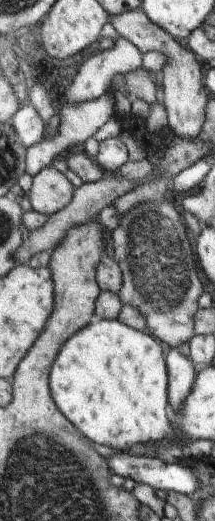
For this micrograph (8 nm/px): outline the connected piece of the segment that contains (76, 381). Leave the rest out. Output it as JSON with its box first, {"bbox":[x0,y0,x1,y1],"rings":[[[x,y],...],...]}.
{"bbox":[51,318,182,451],"rings":[[[95,318],[86,329],[82,329],[80,333],[76,333],[71,340],[60,350],[59,356],[56,357],[55,364],[51,371],[51,394],[55,398],[56,405],[62,410],[62,413],[83,432],[85,436],[91,438],[92,442],[106,445],[124,451],[136,444],[151,444],[169,437],[182,435],[180,431],[176,431],[176,423],[172,421],[170,401],[169,401],[169,371],[167,365],[166,345],[150,332],[143,332],[132,329],[132,326],[124,325],[119,319]]]}

